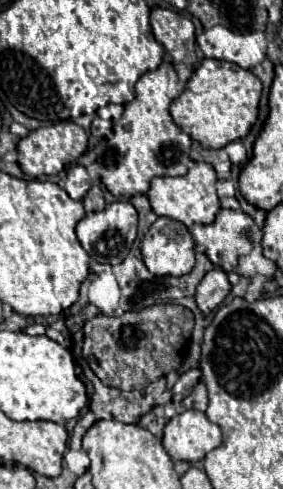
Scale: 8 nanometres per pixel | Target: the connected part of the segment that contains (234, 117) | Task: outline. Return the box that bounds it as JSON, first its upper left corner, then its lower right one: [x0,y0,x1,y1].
[170,60,262,148]

